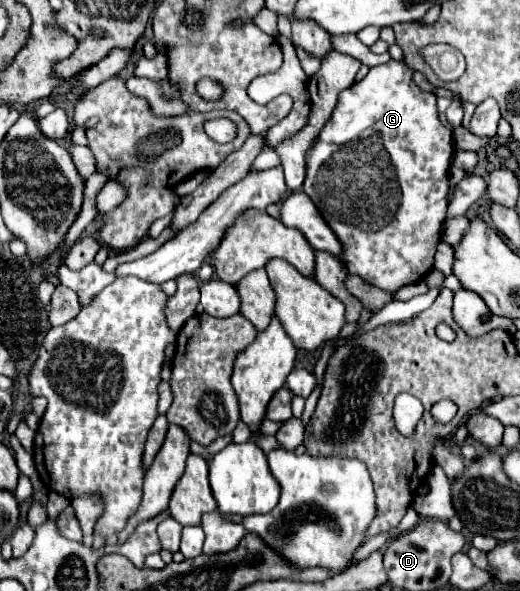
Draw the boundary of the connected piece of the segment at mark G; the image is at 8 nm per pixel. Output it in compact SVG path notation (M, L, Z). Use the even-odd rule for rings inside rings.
M390 59L384 65L376 65L368 71L368 75L354 83L352 87L348 87L344 93L340 93L340 101L330 117L330 121L326 123L326 127L322 129L322 133L318 135L318 139L314 141L314 145L308 151L308 171L306 171L306 181L302 185L302 191L314 201L314 205L320 209L322 217L326 219L326 223L332 227L332 231L338 235L338 239L344 245L344 263L348 267L348 273L352 275L360 275L364 281L386 289L386 291L398 291L404 285L410 285L414 281L420 281L434 263L434 253L436 253L436 243L442 231L442 223L444 223L444 215L446 215L446 195L450 191L450 181L448 181L448 169L450 169L450 159L454 153L454 145L452 145L452 129L444 127L438 119L438 109L436 109L436 95L426 93L422 89L418 89L418 85L412 79L414 71L406 65L406 61L394 61Z

